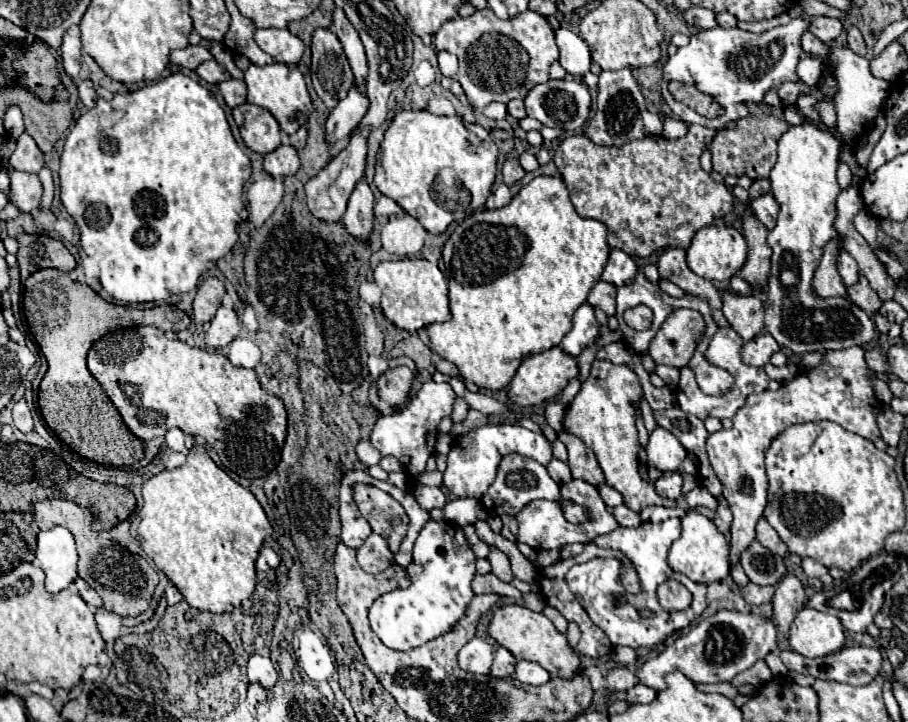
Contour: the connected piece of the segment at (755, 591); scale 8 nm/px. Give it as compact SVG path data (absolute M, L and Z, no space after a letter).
M748 582L744 588L742 588L742 596L748 604L754 604L754 606L760 606L760 604L766 604L772 600L774 596L774 586L756 586L752 582Z

